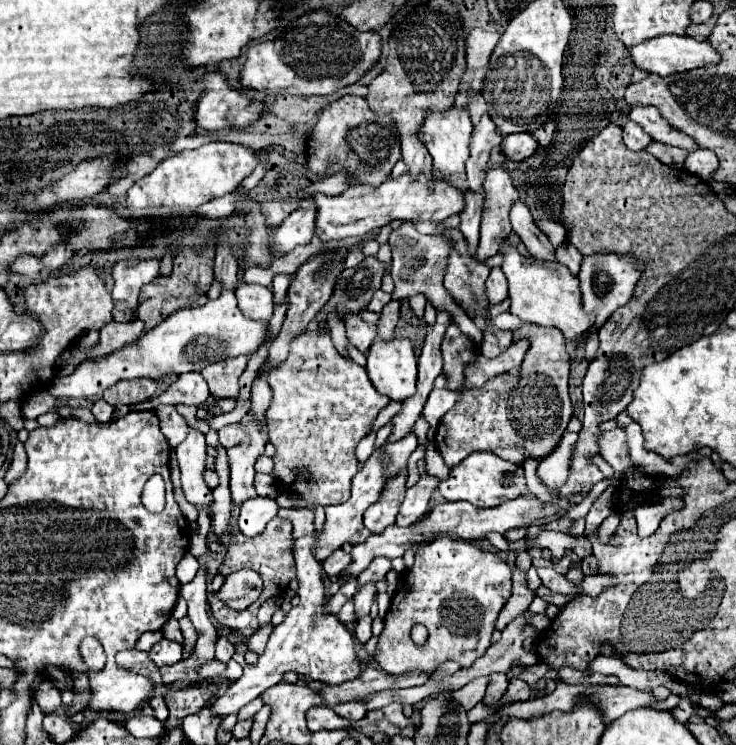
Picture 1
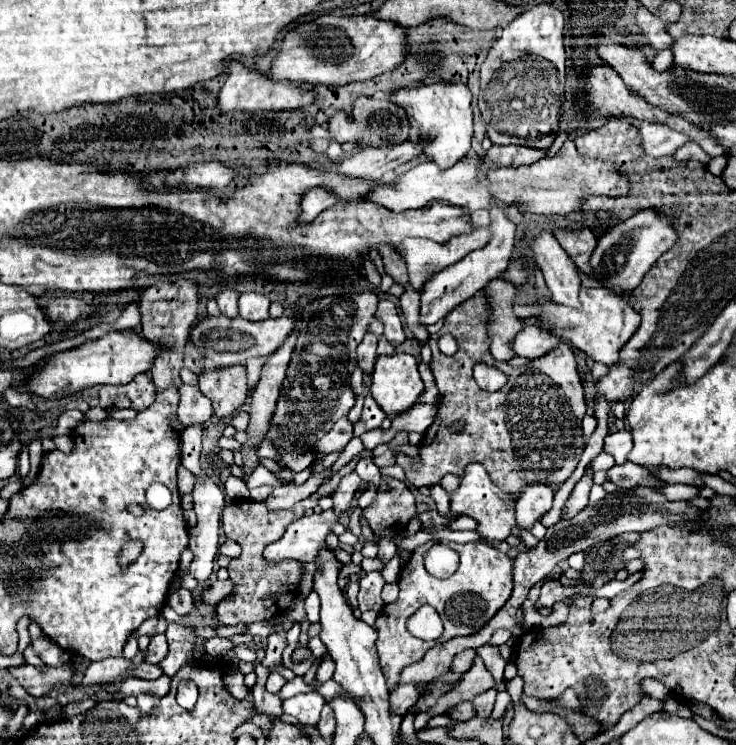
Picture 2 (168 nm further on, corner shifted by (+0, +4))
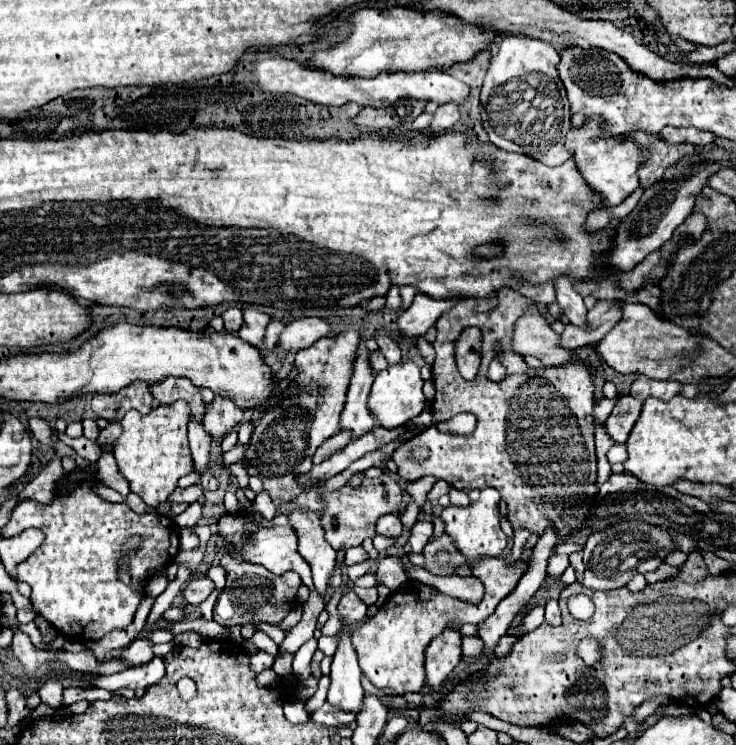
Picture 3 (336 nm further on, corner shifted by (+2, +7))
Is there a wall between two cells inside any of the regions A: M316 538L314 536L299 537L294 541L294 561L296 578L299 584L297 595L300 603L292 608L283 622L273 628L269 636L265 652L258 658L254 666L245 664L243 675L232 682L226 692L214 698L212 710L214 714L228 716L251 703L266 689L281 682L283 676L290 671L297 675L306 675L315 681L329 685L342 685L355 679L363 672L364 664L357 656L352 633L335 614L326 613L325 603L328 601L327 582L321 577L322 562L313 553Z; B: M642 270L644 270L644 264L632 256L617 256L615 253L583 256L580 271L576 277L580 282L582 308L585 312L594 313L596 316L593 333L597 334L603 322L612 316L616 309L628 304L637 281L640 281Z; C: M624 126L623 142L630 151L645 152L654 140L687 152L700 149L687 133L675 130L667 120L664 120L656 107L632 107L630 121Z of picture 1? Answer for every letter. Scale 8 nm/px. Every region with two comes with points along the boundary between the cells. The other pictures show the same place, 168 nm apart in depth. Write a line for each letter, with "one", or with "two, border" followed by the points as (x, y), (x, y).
A: one
B: one
C: two, border (630, 120), (634, 120), (654, 139)

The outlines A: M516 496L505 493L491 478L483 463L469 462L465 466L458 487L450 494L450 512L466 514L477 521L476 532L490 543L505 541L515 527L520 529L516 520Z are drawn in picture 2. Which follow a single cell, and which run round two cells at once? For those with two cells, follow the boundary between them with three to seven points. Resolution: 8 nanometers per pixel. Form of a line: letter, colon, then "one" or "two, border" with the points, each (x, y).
A: one

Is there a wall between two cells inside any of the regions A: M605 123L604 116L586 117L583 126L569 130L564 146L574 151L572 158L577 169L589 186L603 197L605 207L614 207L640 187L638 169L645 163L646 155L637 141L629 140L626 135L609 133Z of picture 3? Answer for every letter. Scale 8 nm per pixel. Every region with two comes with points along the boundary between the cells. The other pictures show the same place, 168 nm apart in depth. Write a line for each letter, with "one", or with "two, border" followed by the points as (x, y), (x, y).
A: one

